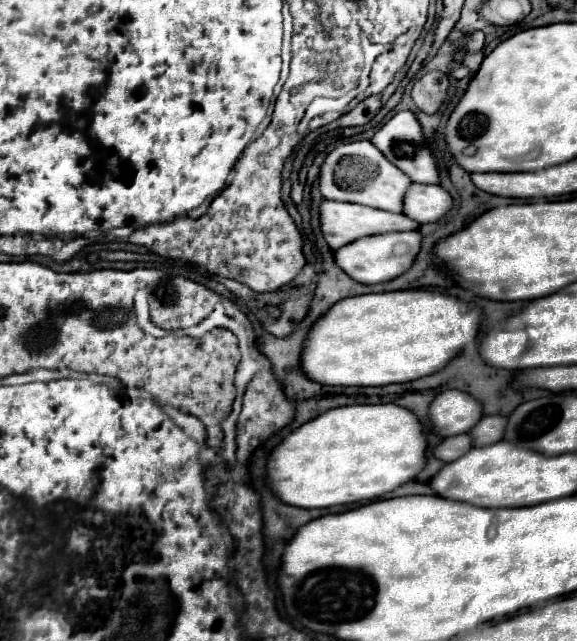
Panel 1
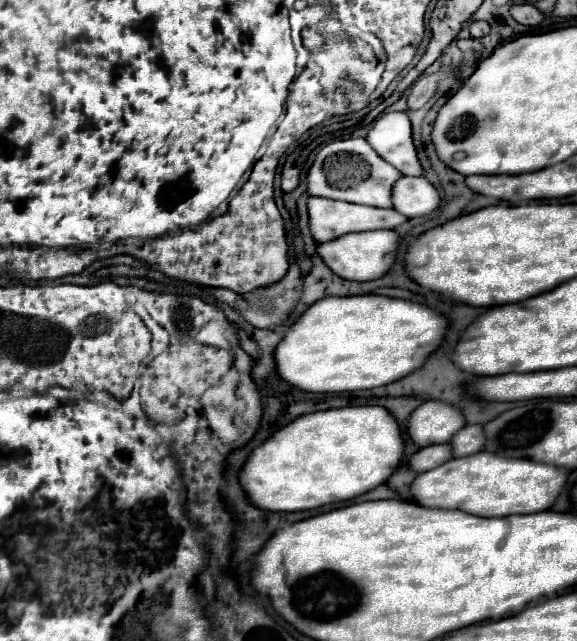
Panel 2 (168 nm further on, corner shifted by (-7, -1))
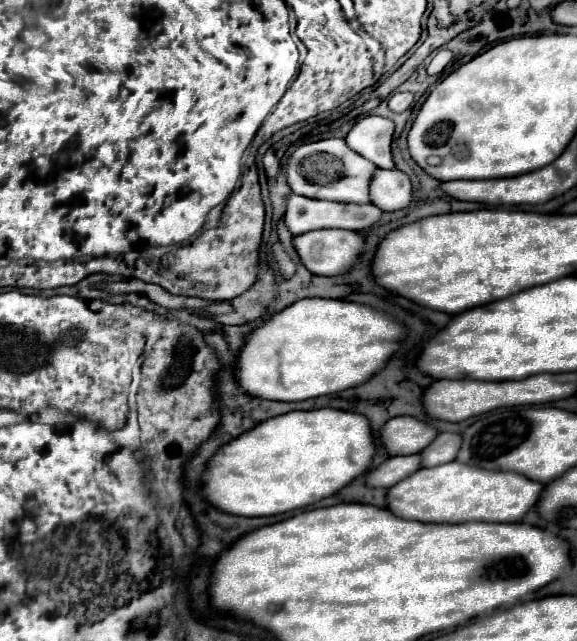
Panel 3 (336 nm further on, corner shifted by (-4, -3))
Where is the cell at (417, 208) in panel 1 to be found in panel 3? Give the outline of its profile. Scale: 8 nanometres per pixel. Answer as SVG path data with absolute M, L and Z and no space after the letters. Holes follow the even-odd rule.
M377 168L373 172L373 180L369 184L371 204L381 208L383 212L395 212L407 208L411 202L411 182L409 176L401 170L383 170Z

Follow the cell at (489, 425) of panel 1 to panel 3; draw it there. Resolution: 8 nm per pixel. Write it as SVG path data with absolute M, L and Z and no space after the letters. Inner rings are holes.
M441 432L427 448L421 450L421 468L433 468L437 464L453 462L457 456L457 448L461 446L461 436L453 432Z

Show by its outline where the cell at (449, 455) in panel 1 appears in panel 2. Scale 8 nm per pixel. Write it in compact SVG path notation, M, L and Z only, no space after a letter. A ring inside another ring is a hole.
M440 444L440 446L426 446L420 452L416 452L410 460L410 466L416 468L418 472L432 470L448 460L452 460L452 446L450 444Z

